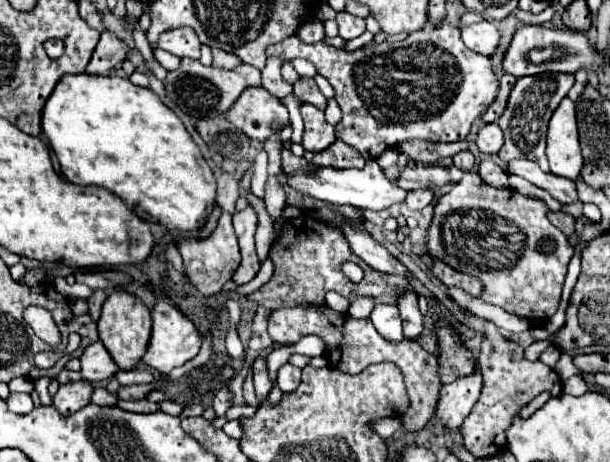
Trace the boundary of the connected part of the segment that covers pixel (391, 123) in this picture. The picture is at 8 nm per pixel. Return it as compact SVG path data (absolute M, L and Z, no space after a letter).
M446 22L434 30L412 32L402 42L372 42L350 54L324 42L304 44L298 36L290 36L268 46L266 56L284 62L306 58L316 66L318 74L336 90L336 102L342 108L336 138L354 146L366 160L380 156L402 140L466 140L472 122L498 96L498 78L490 58L468 50L460 40L460 28Z

